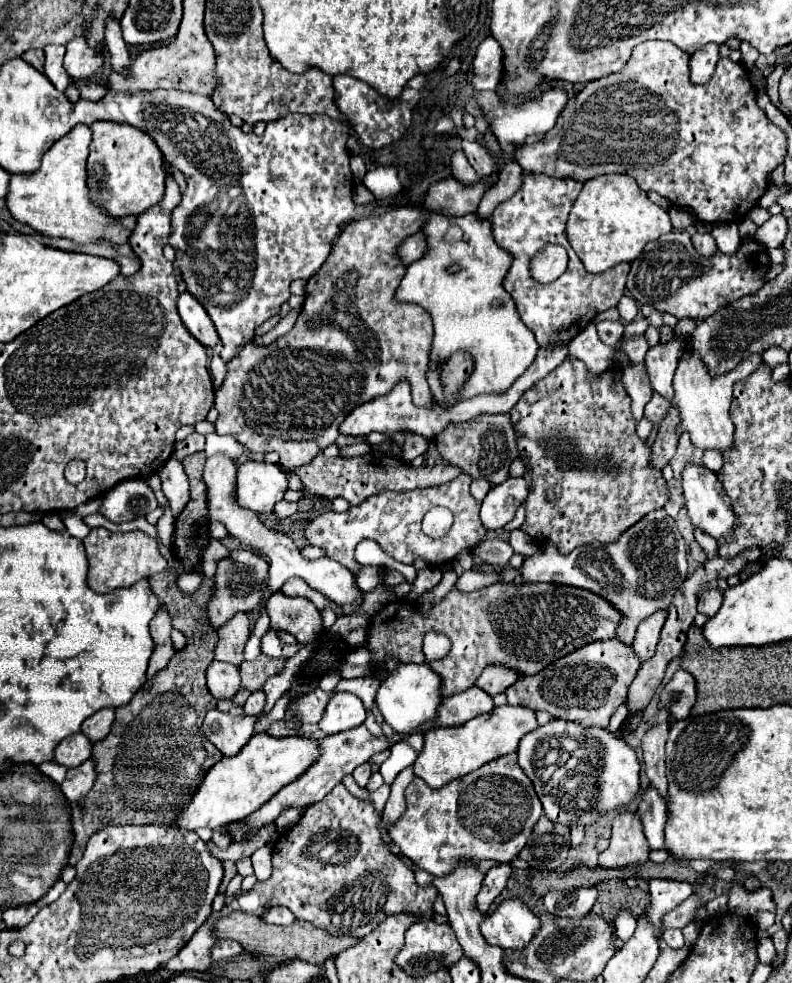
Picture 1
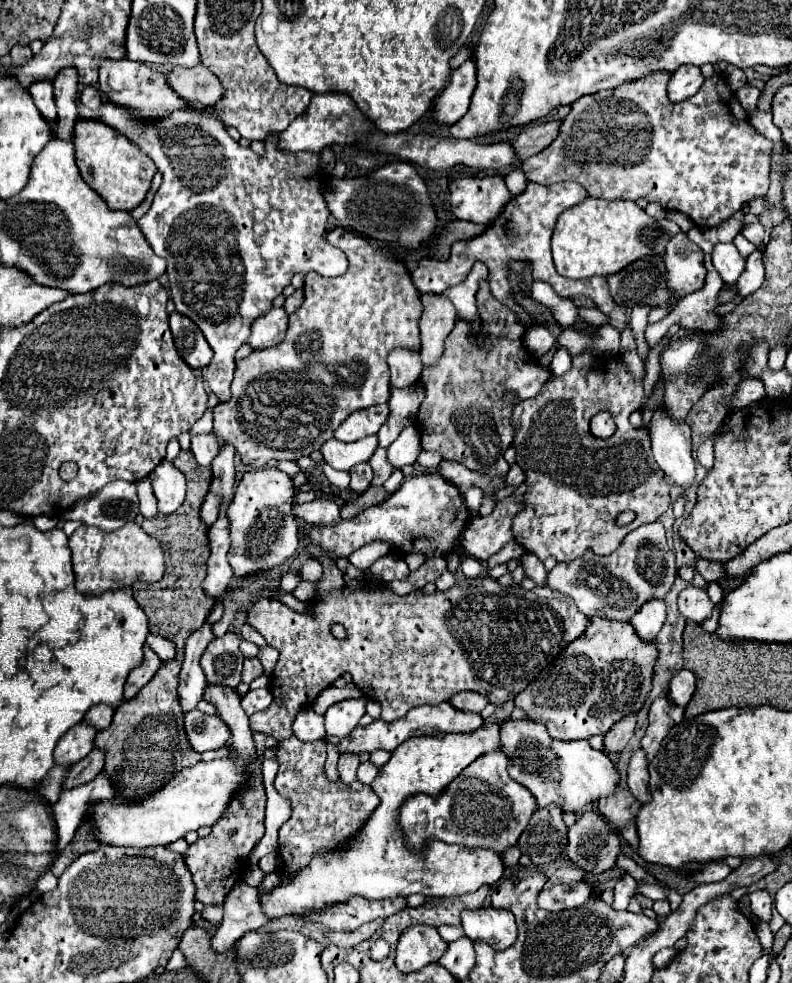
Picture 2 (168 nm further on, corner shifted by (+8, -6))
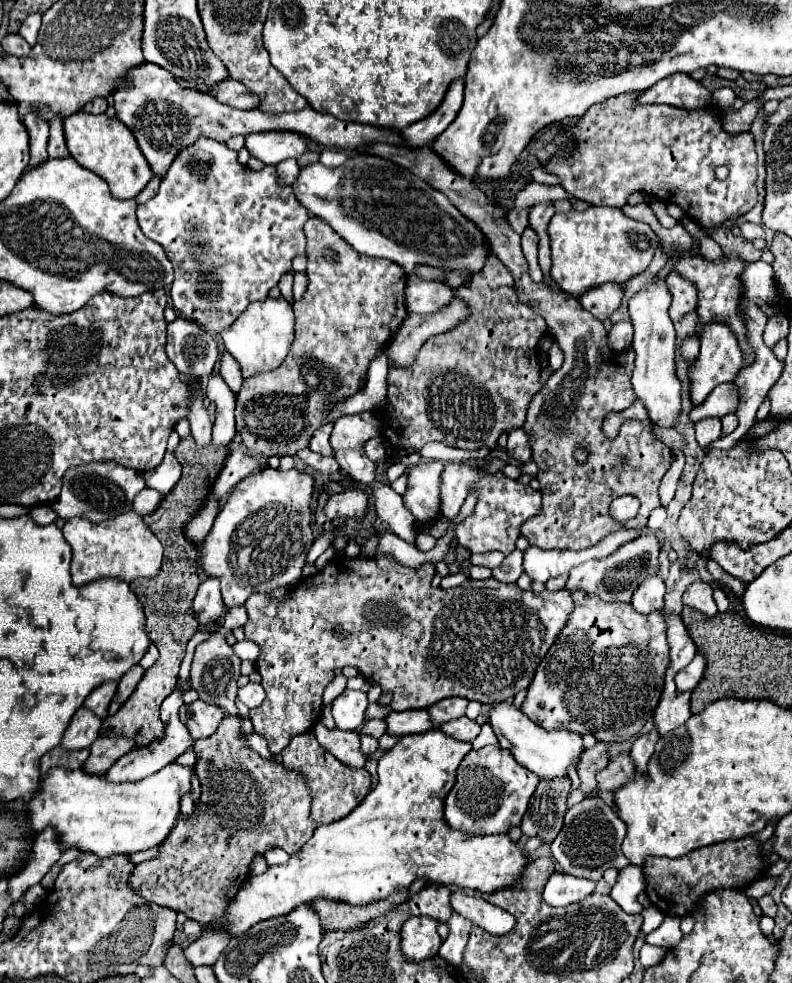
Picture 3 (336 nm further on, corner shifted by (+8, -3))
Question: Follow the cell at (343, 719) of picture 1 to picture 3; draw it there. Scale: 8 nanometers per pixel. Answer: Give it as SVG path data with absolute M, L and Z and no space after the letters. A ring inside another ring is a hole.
M345 689L335 701L333 701L333 717L339 729L355 731L365 723L365 711L367 711L367 693L365 691L351 691Z

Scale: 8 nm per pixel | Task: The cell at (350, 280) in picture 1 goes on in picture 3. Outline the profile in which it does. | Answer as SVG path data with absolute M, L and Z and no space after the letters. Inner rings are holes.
M311 217L303 231L307 237L309 285L303 297L293 303L295 341L291 345L291 351L277 369L245 379L241 391L237 393L237 433L241 435L243 445L249 449L249 453L259 459L269 459L273 455L295 457L299 449L305 449L311 433L327 423L325 415L329 413L333 403L339 403L359 391L359 383L367 375L369 363L393 339L403 319L407 317L403 293L407 275L397 263L387 259L373 261L367 255L357 253L319 217ZM325 249L331 249L335 253L335 259L327 259L323 255Z

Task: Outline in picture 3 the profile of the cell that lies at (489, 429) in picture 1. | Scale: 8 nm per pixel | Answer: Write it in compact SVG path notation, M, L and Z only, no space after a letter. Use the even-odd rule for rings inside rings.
M489 255L483 271L475 273L469 281L469 285L463 285L461 289L457 289L457 295L467 301L467 305L471 305L471 317L467 319L467 323L461 323L457 325L453 331L449 333L443 333L443 335L435 335L431 337L429 341L423 343L421 351L417 353L415 357L415 363L409 365L409 367L397 367L389 361L389 375L387 375L387 409L379 411L381 415L381 421L383 421L383 437L389 441L391 445L391 457L399 459L399 457L405 457L409 453L415 453L419 451L425 443L429 441L441 441L445 445L451 445L451 447L459 447L459 449L481 449L481 447L489 447L489 449L495 449L497 447L497 439L499 435L505 431L509 433L511 429L523 425L525 421L525 413L527 413L527 407L533 399L533 395L541 389L541 383L539 383L539 373L541 373L541 367L539 367L539 339L547 333L547 325L543 321L541 315L537 315L529 305L523 305L515 293L515 281L511 277L511 271L505 269L505 265L495 257L495 255Z

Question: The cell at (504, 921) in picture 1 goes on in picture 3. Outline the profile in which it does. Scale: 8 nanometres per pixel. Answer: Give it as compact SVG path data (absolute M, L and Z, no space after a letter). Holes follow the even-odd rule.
M463 891L451 893L451 907L459 915L467 917L473 925L479 925L493 935L505 935L511 931L511 927L515 927L515 917L511 913L505 913L485 899L465 895Z

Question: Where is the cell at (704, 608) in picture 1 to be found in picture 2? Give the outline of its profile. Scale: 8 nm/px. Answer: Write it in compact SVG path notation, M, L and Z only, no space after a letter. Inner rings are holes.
M687 586L681 594L679 594L679 612L693 622L703 622L711 616L715 604L711 602L711 598L707 596L705 590L695 588L695 586Z

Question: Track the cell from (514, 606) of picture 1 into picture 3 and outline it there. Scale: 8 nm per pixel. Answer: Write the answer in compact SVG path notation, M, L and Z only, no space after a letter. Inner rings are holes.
M337 555L317 575L301 579L295 587L291 587L287 597L281 599L281 601L275 601L273 597L259 595L259 593L253 593L247 599L245 609L247 609L249 621L245 623L243 631L245 631L245 639L249 639L249 641L253 641L253 643L257 643L261 647L261 653L259 653L255 665L257 665L257 671L261 675L261 685L263 685L263 689L267 693L263 705L251 709L251 721L253 721L255 733L259 733L259 735L263 735L267 739L269 751L273 755L279 755L289 745L291 737L295 737L299 733L307 733L309 729L313 729L317 725L317 721L321 717L321 707L323 707L323 701L321 701L323 689L329 685L331 673L337 667L353 665L363 673L363 677L367 681L379 683L383 687L383 691L391 691L393 693L393 701L389 705L391 711L427 709L427 707L431 707L433 703L437 703L437 701L441 701L445 697L463 697L463 699L469 699L469 701L479 701L479 703L493 705L497 701L511 701L521 689L527 689L531 685L535 669L539 667L539 663L545 657L547 649L553 645L555 637L559 635L559 631L563 629L563 625L567 623L567 619L569 619L571 611L573 611L571 593L567 589L559 589L559 591L547 591L545 589L541 593L523 591L517 585L505 585L505 583L495 581L493 577L489 577L485 581L467 579L463 585L445 591L441 587L433 589L431 586L431 581L435 574L435 565L432 563L423 563L421 567L411 569L411 567L403 567L401 563L397 563L395 557L391 557L391 555L379 555L379 557L373 557L373 559L365 559L365 557L349 559L345 555Z

